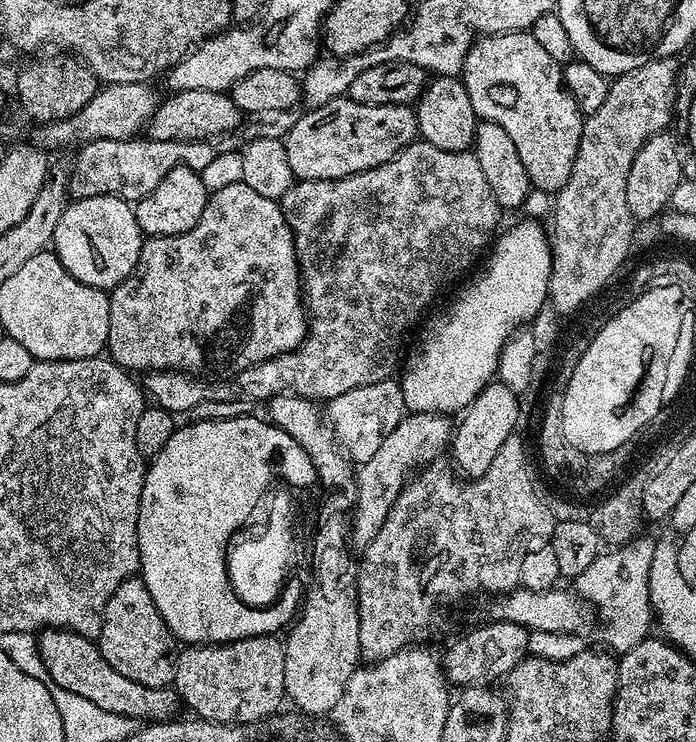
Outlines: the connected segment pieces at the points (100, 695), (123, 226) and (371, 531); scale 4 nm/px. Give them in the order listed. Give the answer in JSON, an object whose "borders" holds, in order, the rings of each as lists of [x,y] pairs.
{"borders":[[[[46,628],[39,633],[38,647],[44,671],[49,677],[52,675],[53,685],[70,690],[74,694],[82,694],[90,702],[94,702],[94,706],[102,706],[102,710],[110,710],[110,714],[128,716],[133,722],[163,722],[173,719],[179,713],[176,711],[182,708],[180,694],[175,687],[142,686],[142,682],[134,682],[134,678],[125,678],[122,674],[118,674],[118,670],[114,670],[114,666],[110,666],[110,662],[106,662],[106,658],[100,653],[100,645],[95,639],[77,632],[68,632],[64,628]]],[[[96,195],[88,198],[75,199],[69,203],[55,228],[51,245],[57,260],[72,277],[78,278],[84,285],[92,288],[111,290],[131,276],[134,266],[141,254],[144,235],[138,226],[135,209],[131,203],[119,196]]],[[[412,412],[405,415],[392,432],[384,436],[384,441],[375,451],[374,456],[356,468],[356,502],[350,513],[350,544],[353,549],[363,550],[368,547],[371,540],[378,538],[378,530],[382,530],[382,522],[386,522],[386,514],[390,514],[394,502],[400,497],[400,491],[406,486],[404,475],[407,474],[408,468],[414,467],[424,459],[427,461],[432,458],[427,458],[427,456],[434,455],[436,448],[442,447],[443,444],[445,447],[449,443],[450,424],[448,428],[448,420],[447,415],[434,412]]]]}

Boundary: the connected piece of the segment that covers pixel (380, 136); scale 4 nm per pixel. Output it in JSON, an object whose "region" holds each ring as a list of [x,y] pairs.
{"region":[[[337,98],[303,114],[286,137],[289,168],[297,181],[337,180],[382,166],[418,136],[416,114],[408,104],[359,104],[351,98]]]}

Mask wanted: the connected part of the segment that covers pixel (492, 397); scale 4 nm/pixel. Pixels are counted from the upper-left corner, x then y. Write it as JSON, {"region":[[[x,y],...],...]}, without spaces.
{"region":[[[489,382],[467,408],[463,409],[464,421],[455,425],[454,435],[450,440],[452,456],[456,459],[455,467],[465,472],[468,478],[481,476],[489,469],[490,462],[502,450],[502,442],[510,438],[517,431],[516,423],[520,420],[520,400],[517,389],[503,382]]]}

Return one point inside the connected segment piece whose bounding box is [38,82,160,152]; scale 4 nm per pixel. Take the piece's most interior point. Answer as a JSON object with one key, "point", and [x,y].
{"point":[119,111]}

